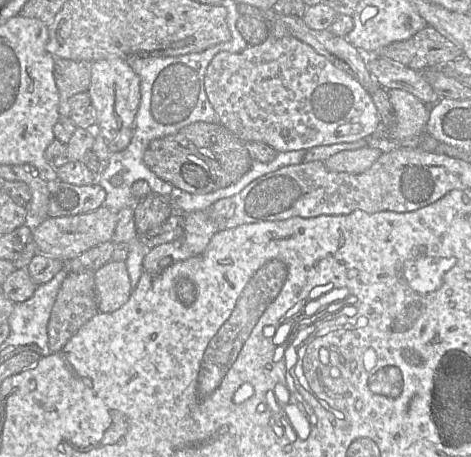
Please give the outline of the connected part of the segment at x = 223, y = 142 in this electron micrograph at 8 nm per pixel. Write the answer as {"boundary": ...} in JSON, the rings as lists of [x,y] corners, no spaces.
{"boundary":[[[203,121],[189,124],[176,134],[151,141],[143,159],[160,179],[191,194],[208,194],[229,187],[247,173],[252,165],[242,140],[220,123]]]}

